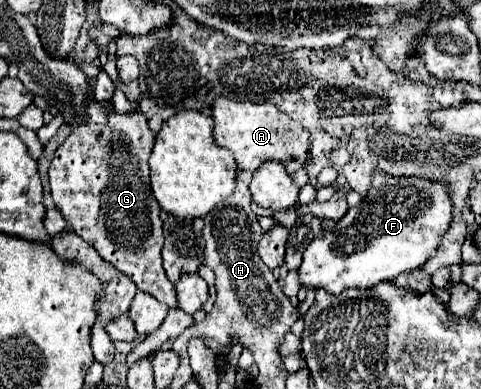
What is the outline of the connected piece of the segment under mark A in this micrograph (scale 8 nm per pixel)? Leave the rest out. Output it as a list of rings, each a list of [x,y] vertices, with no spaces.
[[[221,96],[213,102],[213,118],[215,118],[213,136],[217,144],[235,154],[235,162],[241,170],[255,172],[263,162],[279,160],[293,174],[299,168],[303,168],[309,158],[311,134],[301,124],[291,120],[287,114],[279,112],[273,104],[237,102]]]

